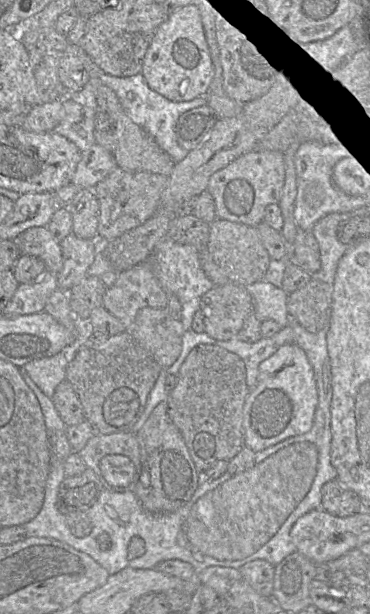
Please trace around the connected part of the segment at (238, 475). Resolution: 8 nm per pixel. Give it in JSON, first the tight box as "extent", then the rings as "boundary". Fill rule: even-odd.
{"extent":[24,320,337,574],"boundary":[[[291,320],[290,324],[282,328],[270,338],[262,338],[255,343],[247,343],[235,337],[228,341],[218,341],[206,333],[196,333],[193,330],[183,331],[182,351],[176,362],[166,369],[167,375],[178,375],[181,365],[190,351],[199,345],[214,345],[228,352],[238,355],[246,367],[246,382],[251,389],[256,385],[259,376],[259,365],[271,357],[281,346],[295,344],[303,349],[314,370],[318,391],[318,406],[315,412],[313,426],[308,433],[288,438],[262,451],[244,448],[228,463],[227,471],[217,479],[200,481],[191,500],[181,509],[168,514],[155,514],[147,511],[141,505],[134,492],[117,493],[104,489],[98,501],[87,511],[91,522],[91,533],[83,538],[75,537],[69,530],[66,517],[57,508],[59,487],[66,477],[63,460],[54,460],[51,455],[50,472],[46,481],[45,496],[40,512],[31,521],[24,524],[27,537],[51,538],[63,542],[74,549],[89,555],[103,567],[108,574],[116,574],[125,568],[154,569],[156,565],[166,560],[180,560],[189,563],[196,571],[211,567],[232,568],[239,570],[243,565],[255,560],[265,560],[276,566],[285,557],[297,551],[290,532],[297,520],[311,510],[319,509],[322,501],[322,487],[329,481],[337,479],[337,471],[330,458],[331,452],[331,401],[332,376],[327,351],[326,336],[329,327],[311,333],[300,324]],[[106,533],[111,539],[108,550],[101,550],[98,537]],[[138,536],[145,542],[145,553],[138,558],[129,559],[128,546],[130,540]]]}

